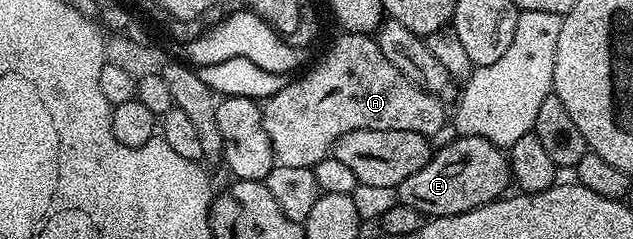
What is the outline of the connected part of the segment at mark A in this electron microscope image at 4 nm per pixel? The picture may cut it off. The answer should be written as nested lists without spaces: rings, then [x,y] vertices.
[[[347,32],[346,34],[339,35],[343,36],[336,38],[335,45],[333,45],[311,69],[308,67],[306,71],[299,74],[304,74],[304,76],[296,75],[294,78],[288,79],[284,88],[276,92],[275,96],[270,96],[262,101],[263,125],[265,126],[265,134],[269,134],[269,142],[273,146],[276,164],[314,168],[317,162],[321,162],[326,156],[332,155],[336,142],[338,142],[342,136],[349,134],[353,130],[413,130],[417,134],[431,138],[434,137],[434,132],[442,130],[443,123],[445,123],[446,120],[448,123],[448,105],[444,103],[444,101],[436,98],[433,94],[421,90],[413,82],[409,82],[409,78],[405,78],[405,74],[401,74],[401,70],[397,70],[397,66],[393,66],[393,62],[389,58],[385,58],[385,54],[381,54],[378,39],[372,38],[370,35],[361,32]]]

